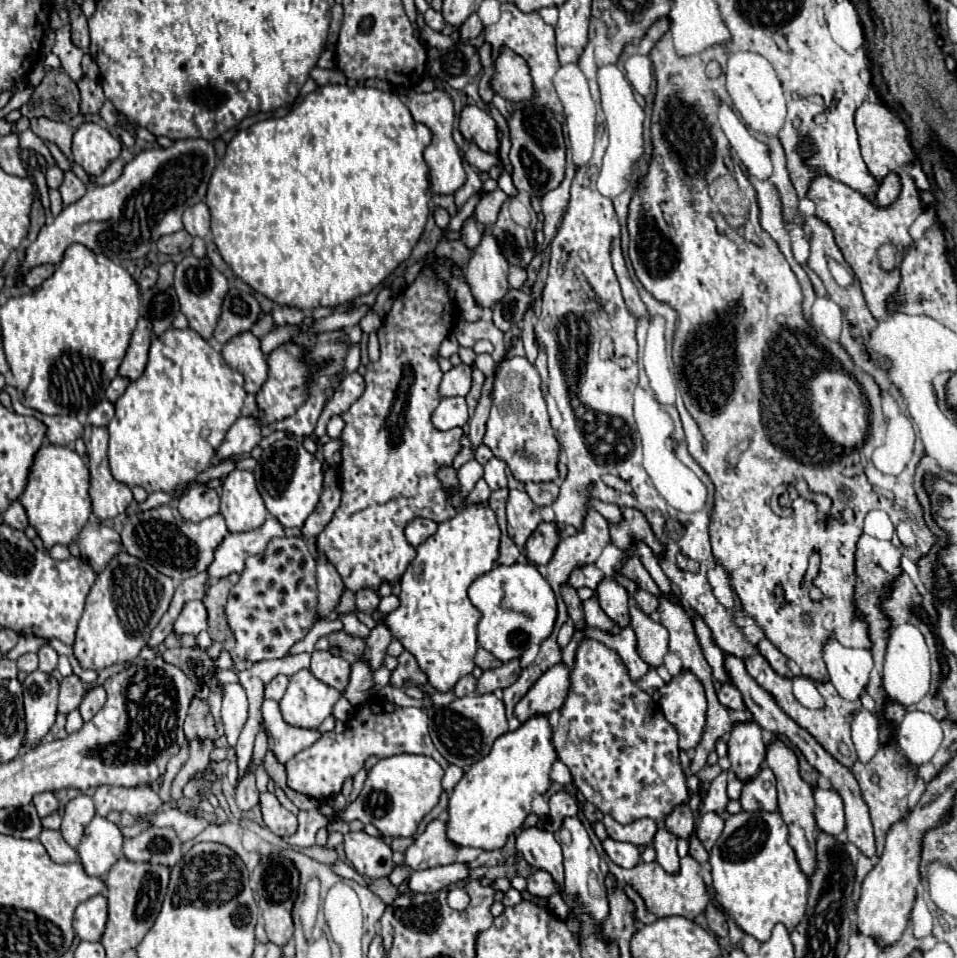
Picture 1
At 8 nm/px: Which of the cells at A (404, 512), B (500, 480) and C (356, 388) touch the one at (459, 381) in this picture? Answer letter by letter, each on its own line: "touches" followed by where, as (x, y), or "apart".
A: touches (439, 385)
B: apart
C: apart

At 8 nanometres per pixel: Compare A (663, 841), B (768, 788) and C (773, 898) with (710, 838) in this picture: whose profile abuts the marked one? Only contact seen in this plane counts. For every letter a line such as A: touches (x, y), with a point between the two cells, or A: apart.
A: apart
B: apart
C: touches (718, 838)

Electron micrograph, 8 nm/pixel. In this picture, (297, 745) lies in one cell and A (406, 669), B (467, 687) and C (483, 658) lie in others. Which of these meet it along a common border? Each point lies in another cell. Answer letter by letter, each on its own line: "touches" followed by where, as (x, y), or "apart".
A: apart
B: apart
C: apart

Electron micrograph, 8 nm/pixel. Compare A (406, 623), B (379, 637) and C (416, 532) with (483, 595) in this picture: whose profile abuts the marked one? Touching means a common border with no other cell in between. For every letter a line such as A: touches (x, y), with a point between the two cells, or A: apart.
A: touches (474, 605)
B: apart
C: apart

